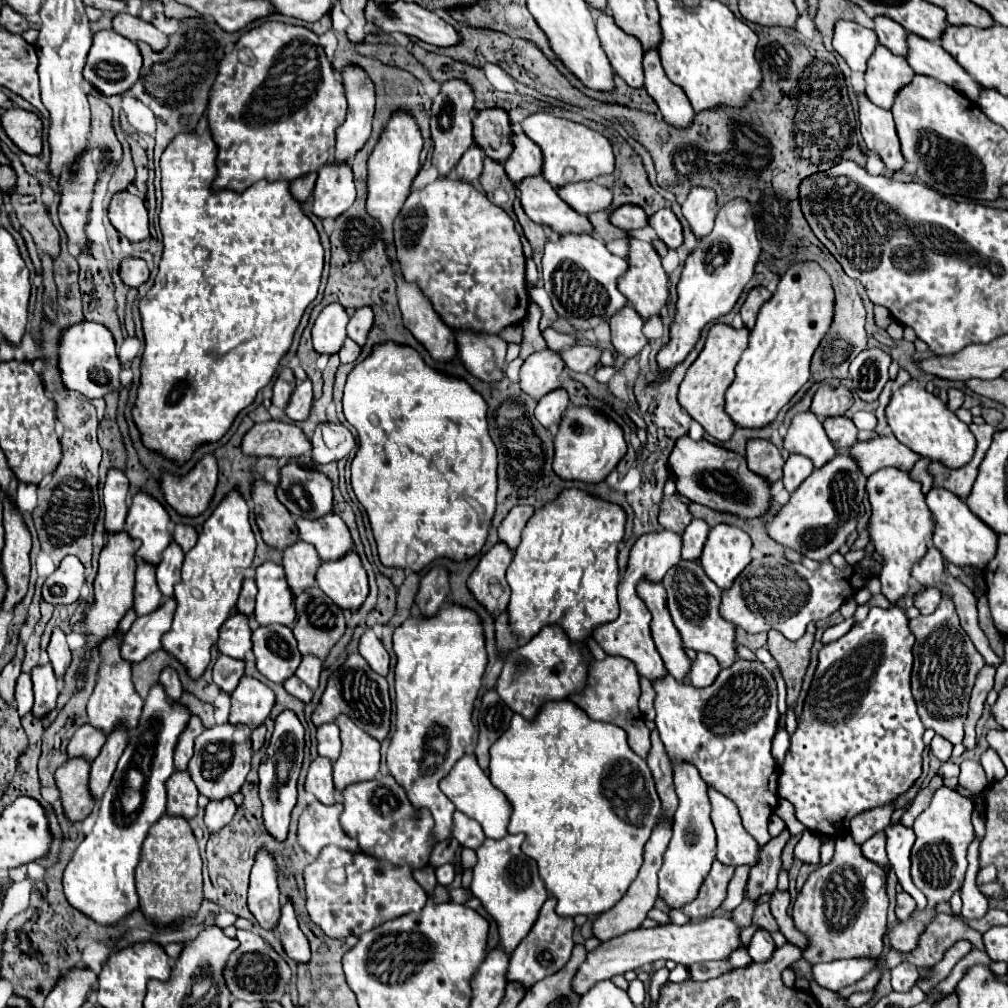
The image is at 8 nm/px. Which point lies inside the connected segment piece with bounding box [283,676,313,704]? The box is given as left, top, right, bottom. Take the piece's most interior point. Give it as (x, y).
(294, 687)

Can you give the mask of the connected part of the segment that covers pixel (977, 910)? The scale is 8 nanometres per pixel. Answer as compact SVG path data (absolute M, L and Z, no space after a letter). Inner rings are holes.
M975 838L973 844L969 846L969 854L967 854L967 860L969 860L969 868L967 868L967 874L965 874L965 882L963 882L963 888L961 888L961 898L963 898L963 908L961 908L961 914L969 920L973 918L983 918L989 910L987 906L987 898L979 892L979 888L975 886L975 876L979 872L979 840Z

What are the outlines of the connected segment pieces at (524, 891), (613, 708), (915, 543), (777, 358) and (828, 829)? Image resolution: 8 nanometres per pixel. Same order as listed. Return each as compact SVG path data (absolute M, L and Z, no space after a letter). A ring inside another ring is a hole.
M507 834L501 840L485 840L477 848L477 864L473 866L473 882L471 892L477 896L485 910L497 920L501 946L507 954L515 950L515 946L527 936L531 926L535 924L543 902L547 900L547 890L543 880L539 878L535 860L523 854L521 844L525 842L525 834Z
M605 656L603 660L595 660L591 664L585 690L569 696L569 700L575 702L577 706L581 706L591 716L591 720L601 720L601 722L611 722L611 724L621 726L627 732L629 746L639 756L645 758L651 742L649 742L649 728L645 726L643 716L637 706L639 694L641 694L639 692L639 674L635 670L635 664L627 662L627 658L621 658L621 656Z
M883 468L875 472L867 482L867 494L871 502L871 518L867 524L869 542L883 558L883 572L879 576L883 586L881 592L889 598L889 602L897 602L909 590L911 568L927 552L927 544L935 530L935 518L931 518L931 510L927 510L921 484L905 470Z
M799 262L779 278L775 294L761 306L757 324L749 334L749 348L741 354L735 382L725 392L725 412L737 426L761 428L775 420L777 412L793 398L793 394L809 380L809 362L833 322L833 286L829 274L817 262Z
M891 604L885 610L883 608L873 608L869 612L867 620L855 624L839 640L835 640L831 644L825 644L823 650L819 652L819 666L817 666L811 690L809 690L807 700L805 700L803 716L801 716L801 720L797 724L795 734L791 736L791 746L787 750L785 762L781 766L781 776L779 776L779 796L785 798L785 800L789 800L795 806L795 816L811 832L825 834L825 836L845 836L845 834L849 834L849 820L853 816L857 816L863 810L871 810L875 806L883 806L883 804L895 800L899 794L907 792L911 788L911 784L921 776L921 752L925 748L921 736L923 736L925 728L923 728L921 718L917 714L917 704L913 700L911 686L909 686L909 676L911 676L911 666L913 666L913 654L911 654L913 644L915 644L915 636L911 636L909 618L907 618L905 610L899 604Z

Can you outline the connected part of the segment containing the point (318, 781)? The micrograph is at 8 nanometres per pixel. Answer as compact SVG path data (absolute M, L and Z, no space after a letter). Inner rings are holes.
M315 758L309 766L305 790L311 792L319 802L323 804L335 804L335 788L333 788L333 776L331 776L331 760L329 758Z

